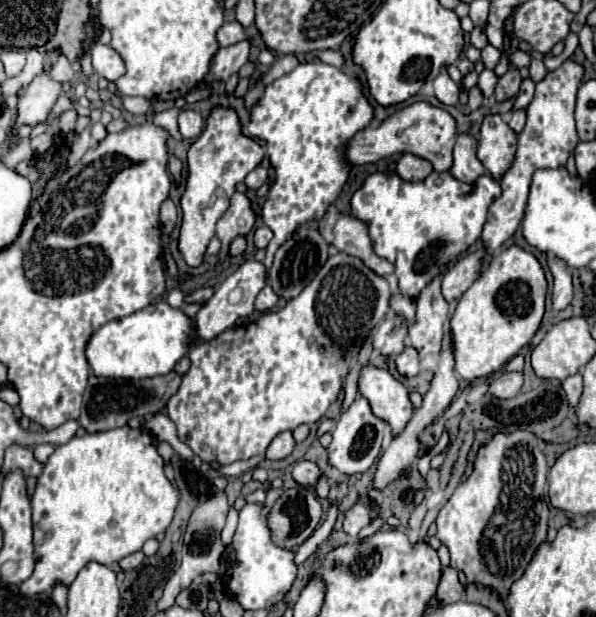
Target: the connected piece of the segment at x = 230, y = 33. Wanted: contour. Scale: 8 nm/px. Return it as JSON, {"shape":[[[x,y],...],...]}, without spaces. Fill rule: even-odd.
{"shape":[[[228,22],[228,24],[222,24],[216,32],[216,38],[218,38],[218,44],[222,48],[226,46],[232,46],[240,40],[244,40],[244,28],[238,24],[238,22]]]}

